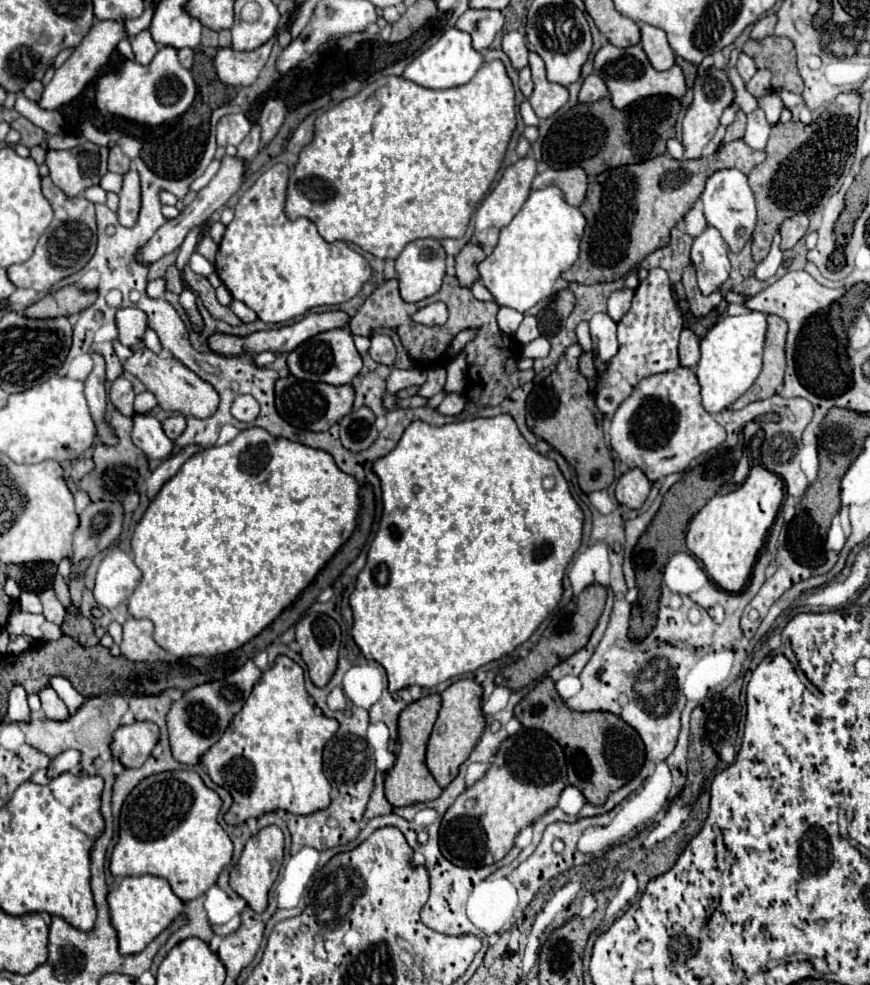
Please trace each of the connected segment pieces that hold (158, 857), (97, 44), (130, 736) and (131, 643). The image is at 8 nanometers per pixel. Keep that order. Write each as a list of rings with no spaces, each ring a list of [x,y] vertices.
[[[175,770],[147,776],[141,780],[131,794],[125,798],[119,816],[119,842],[115,844],[109,860],[109,872],[115,878],[153,874],[165,878],[171,890],[181,900],[193,900],[211,888],[219,872],[231,862],[233,842],[227,832],[217,824],[217,814],[221,808],[221,798],[217,792],[209,790],[195,770]]]
[[[95,22],[93,28],[89,30],[89,34],[83,38],[83,42],[73,50],[69,60],[61,68],[57,68],[53,80],[43,88],[43,96],[37,102],[39,108],[43,108],[43,110],[59,110],[63,104],[67,104],[75,96],[79,96],[79,92],[93,78],[97,78],[101,72],[105,72],[111,52],[117,48],[117,42],[123,40],[123,38],[127,38],[127,34],[125,34],[121,22]]]
[[[133,722],[115,730],[111,752],[125,768],[137,768],[149,758],[157,740],[159,728],[153,722]]]
[[[129,618],[123,624],[121,656],[133,662],[157,662],[165,658],[165,650],[153,640],[153,624],[149,620]]]

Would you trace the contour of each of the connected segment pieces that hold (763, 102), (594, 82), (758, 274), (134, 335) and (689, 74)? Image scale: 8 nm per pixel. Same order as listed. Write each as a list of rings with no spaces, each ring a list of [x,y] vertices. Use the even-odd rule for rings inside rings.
[[[769,92],[769,94],[765,94],[763,98],[759,98],[759,108],[765,110],[769,122],[777,122],[779,116],[781,116],[783,102],[781,102],[781,98],[779,98],[775,92]]]
[[[591,74],[585,78],[581,90],[579,90],[579,102],[597,102],[607,94],[607,86],[597,74]]]
[[[777,234],[777,236],[773,238],[773,246],[771,246],[769,256],[755,266],[753,276],[755,276],[757,280],[767,280],[767,278],[775,276],[777,268],[783,264],[783,252],[779,250],[779,240],[781,240],[781,238],[779,238],[779,234]]]
[[[119,308],[117,328],[119,328],[119,342],[133,348],[141,342],[147,330],[147,316],[139,308]]]
[[[677,60],[677,64],[681,66],[681,70],[683,70],[683,74],[685,74],[685,82],[687,82],[687,88],[691,88],[693,86],[693,80],[695,80],[695,76],[697,76],[697,66],[695,64],[691,64],[691,62],[685,62],[685,60]]]

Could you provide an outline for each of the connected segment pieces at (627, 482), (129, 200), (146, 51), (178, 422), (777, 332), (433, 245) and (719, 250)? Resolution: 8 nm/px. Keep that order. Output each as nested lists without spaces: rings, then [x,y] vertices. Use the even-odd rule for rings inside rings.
[[[633,468],[617,480],[615,498],[619,500],[619,504],[627,508],[641,508],[649,496],[649,488],[651,488],[651,482],[643,474],[643,470]]]
[[[131,168],[123,174],[123,186],[119,190],[119,222],[123,226],[133,226],[139,214],[139,174]]]
[[[145,28],[143,32],[139,32],[137,36],[131,38],[131,48],[133,48],[135,60],[137,60],[139,64],[147,64],[147,62],[151,62],[151,58],[153,58],[155,52],[159,50],[159,46],[155,44],[155,40],[151,38],[149,28]]]
[[[169,416],[167,420],[163,420],[163,432],[171,440],[175,440],[183,430],[185,430],[185,418],[183,416]]]
[[[767,316],[767,334],[765,334],[765,354],[763,354],[763,370],[755,384],[733,404],[733,408],[743,408],[751,402],[765,400],[777,392],[783,384],[785,372],[785,336],[787,324],[779,316]]]
[[[435,238],[415,240],[395,260],[395,270],[401,298],[405,302],[419,302],[441,288],[445,278],[445,250]]]
[[[707,226],[701,236],[695,238],[691,248],[691,260],[697,270],[697,280],[701,292],[707,296],[711,292],[717,292],[719,286],[729,276],[729,256],[727,256],[727,244],[723,242],[719,230],[713,226]]]

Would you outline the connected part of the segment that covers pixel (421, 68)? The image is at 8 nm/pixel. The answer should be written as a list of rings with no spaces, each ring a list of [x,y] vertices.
[[[451,28],[431,48],[427,48],[405,68],[403,78],[425,88],[455,88],[467,84],[481,66],[483,66],[483,56],[477,50],[473,50],[471,36],[463,30]]]

